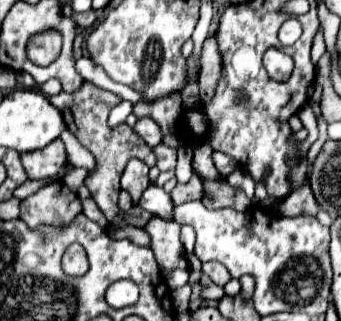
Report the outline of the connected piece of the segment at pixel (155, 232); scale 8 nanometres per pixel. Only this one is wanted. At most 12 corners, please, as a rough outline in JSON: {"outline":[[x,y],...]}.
{"outline":[[155,218],[145,226],[163,276],[189,268],[177,222]]}

